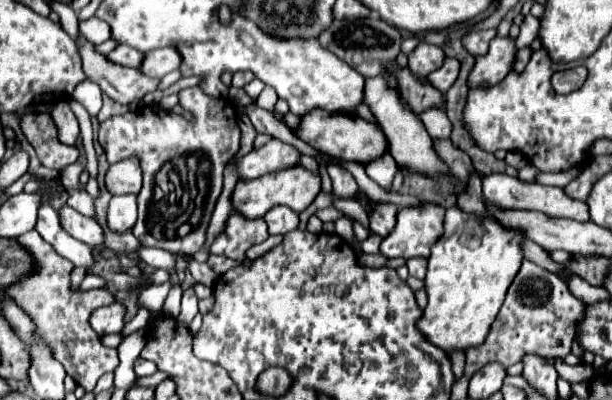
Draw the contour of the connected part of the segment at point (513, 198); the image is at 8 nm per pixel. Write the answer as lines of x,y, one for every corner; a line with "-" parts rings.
489,174
483,178
483,196
485,200
501,206
501,208
515,208
515,210
539,210
553,218
573,218
579,222
589,220
589,210
585,202
571,200
561,188
543,186
543,184
527,184
519,178
511,178
507,174

